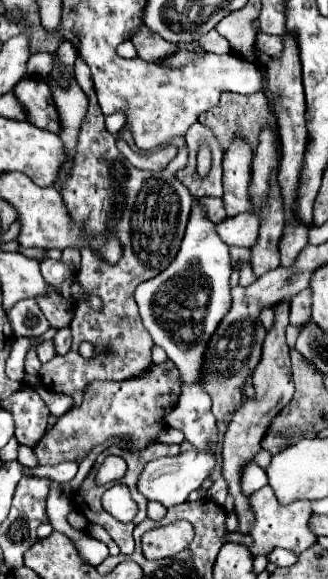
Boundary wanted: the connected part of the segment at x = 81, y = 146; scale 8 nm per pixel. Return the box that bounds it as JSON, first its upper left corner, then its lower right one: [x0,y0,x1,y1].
[39,58,193,406]

